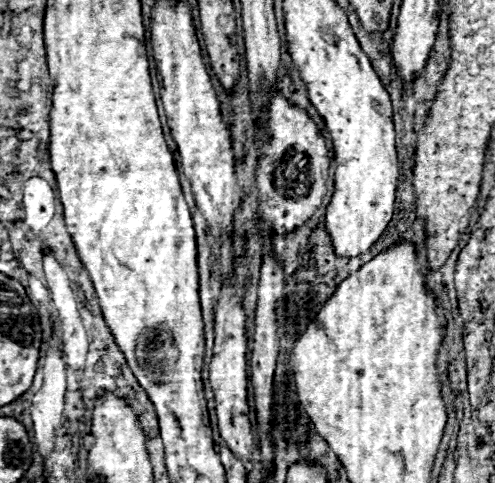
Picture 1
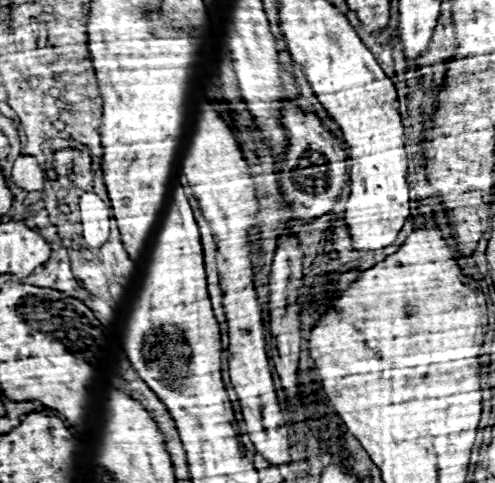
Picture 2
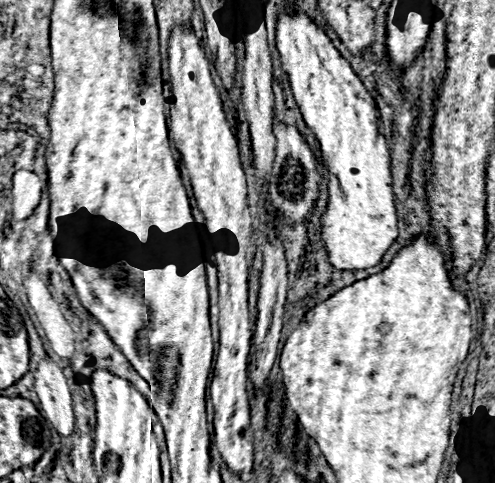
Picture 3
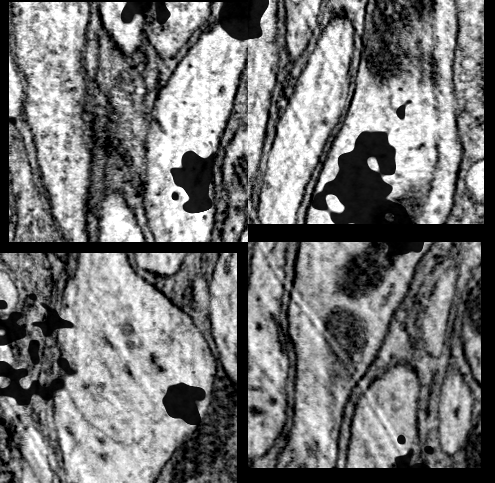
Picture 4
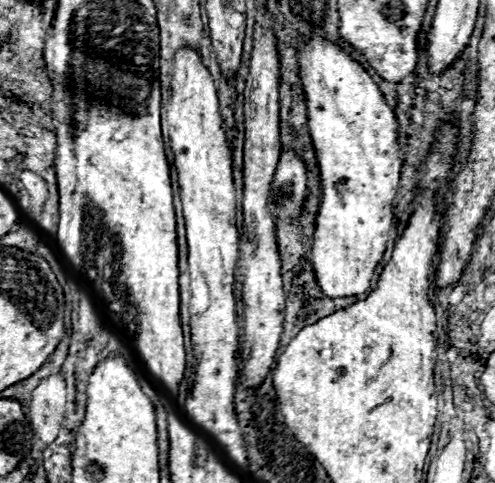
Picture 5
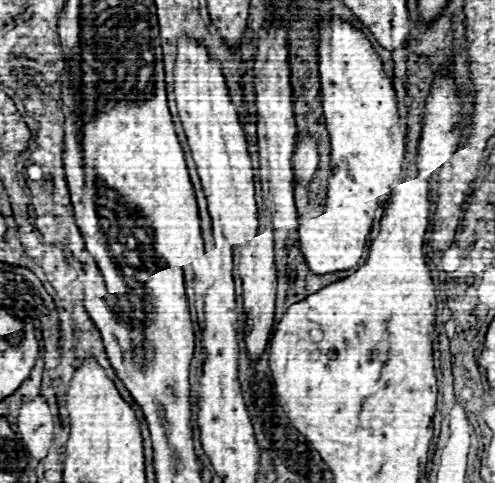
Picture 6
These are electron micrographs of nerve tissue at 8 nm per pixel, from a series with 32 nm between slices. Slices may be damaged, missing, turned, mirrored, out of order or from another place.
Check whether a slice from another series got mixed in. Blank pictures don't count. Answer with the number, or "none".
none

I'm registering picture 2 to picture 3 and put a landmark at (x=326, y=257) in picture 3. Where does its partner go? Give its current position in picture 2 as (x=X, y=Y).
(x=347, y=241)

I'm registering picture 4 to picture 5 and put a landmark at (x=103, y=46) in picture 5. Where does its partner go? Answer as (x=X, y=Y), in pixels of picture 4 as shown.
(x=408, y=22)

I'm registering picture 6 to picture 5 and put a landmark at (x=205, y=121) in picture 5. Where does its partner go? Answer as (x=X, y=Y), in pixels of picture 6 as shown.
(x=213, y=99)

